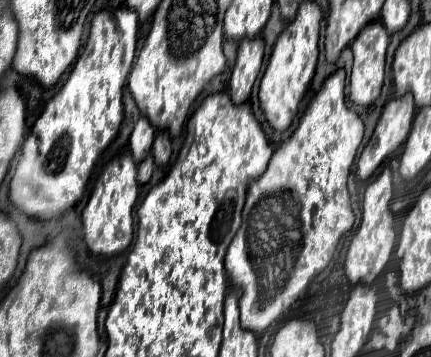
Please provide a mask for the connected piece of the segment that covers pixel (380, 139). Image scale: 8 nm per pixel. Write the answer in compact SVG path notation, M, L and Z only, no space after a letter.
M411 94L393 98L383 108L375 132L359 156L357 162L359 180L367 180L379 168L379 164L407 140L413 116L415 116L415 104Z

